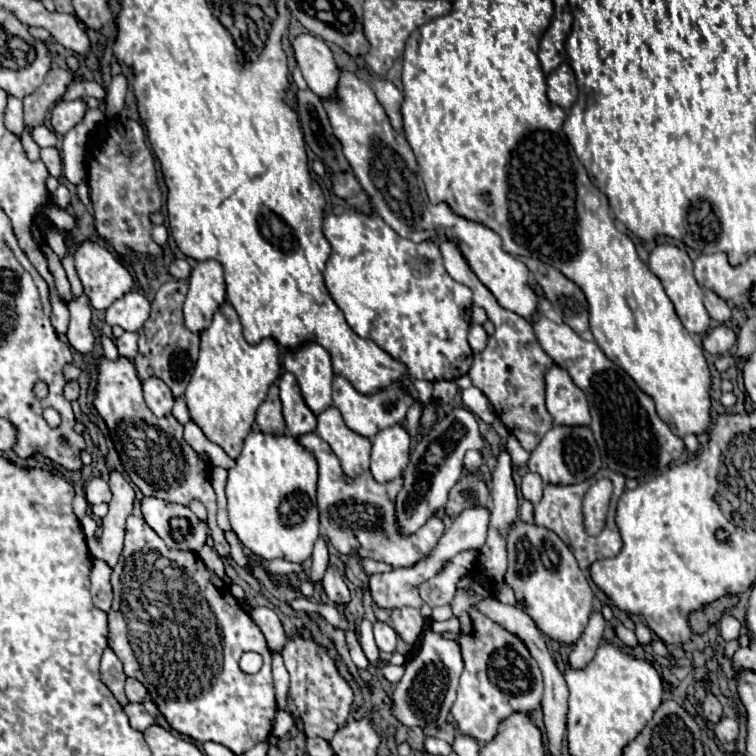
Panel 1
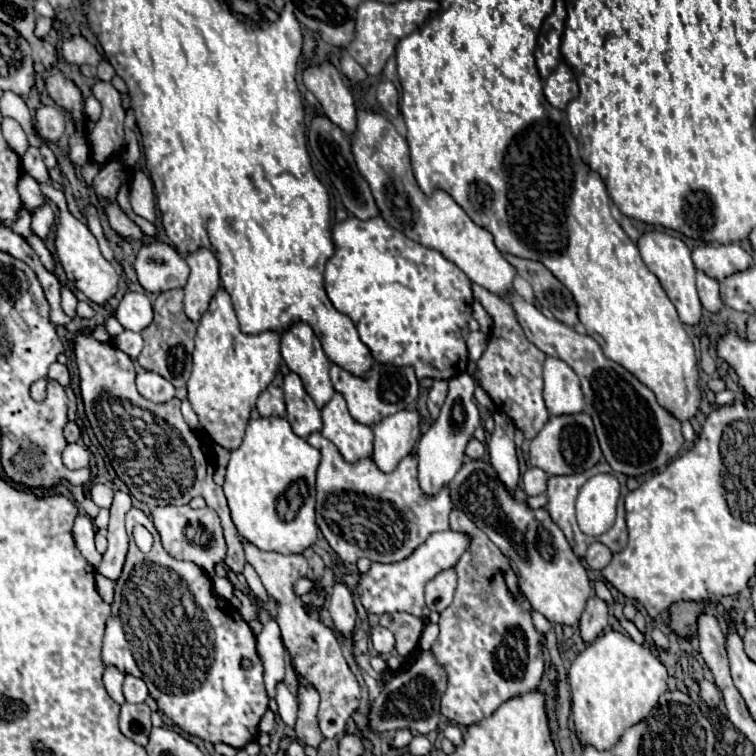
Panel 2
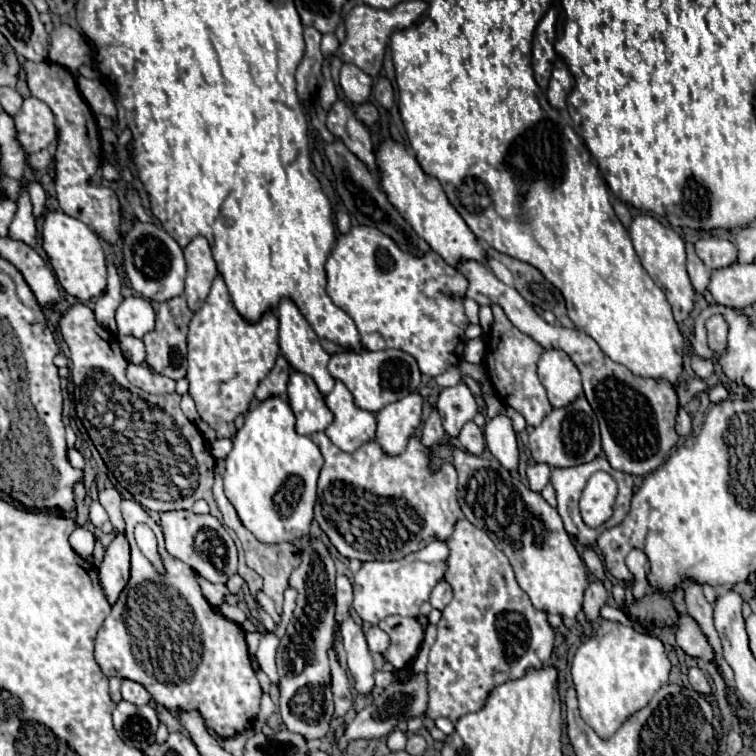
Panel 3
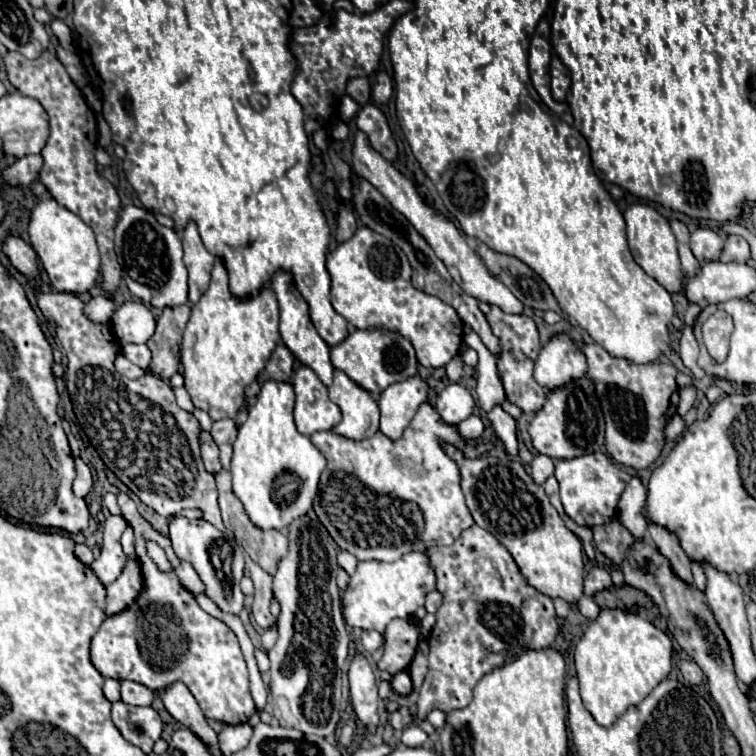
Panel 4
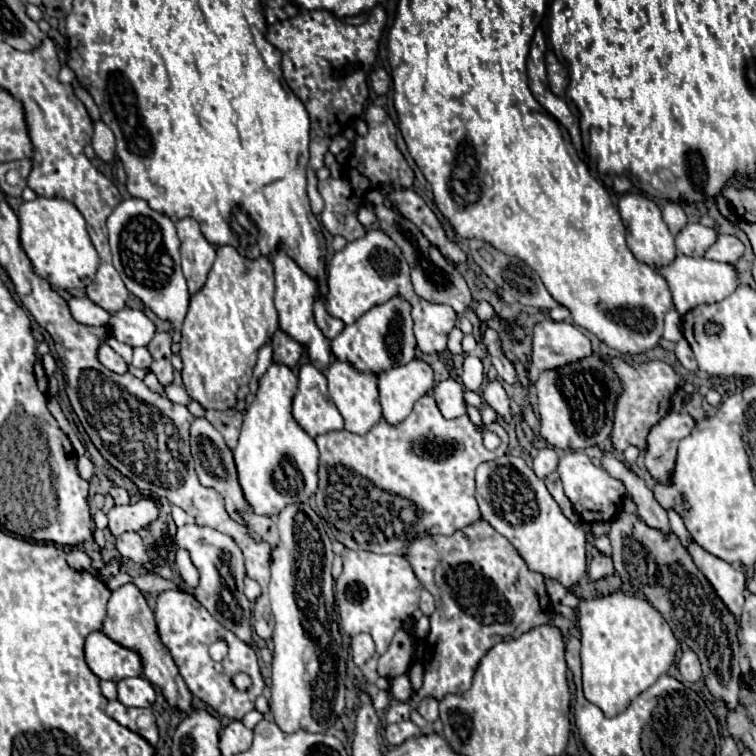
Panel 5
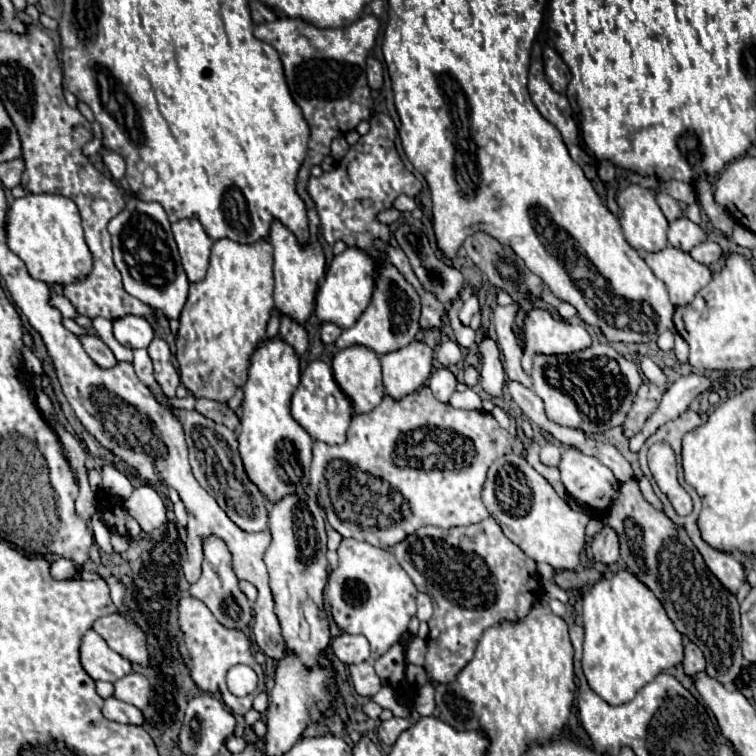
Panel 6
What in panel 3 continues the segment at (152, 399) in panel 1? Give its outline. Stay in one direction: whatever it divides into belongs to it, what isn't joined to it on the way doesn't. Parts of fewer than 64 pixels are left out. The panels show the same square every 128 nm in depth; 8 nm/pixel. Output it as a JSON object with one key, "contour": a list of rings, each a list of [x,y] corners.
{"contour":[[[128,364],[126,376],[134,386],[138,386],[146,392],[154,392],[154,394],[168,394],[176,386],[176,382],[172,378],[156,374],[144,364]]]}

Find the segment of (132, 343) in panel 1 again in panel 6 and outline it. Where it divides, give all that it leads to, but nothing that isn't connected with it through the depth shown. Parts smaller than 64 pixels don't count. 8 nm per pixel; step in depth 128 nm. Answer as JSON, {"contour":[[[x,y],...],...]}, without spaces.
{"contour":[[[144,348],[134,350],[134,362],[132,364],[134,364],[138,380],[144,382],[152,390],[158,404],[164,404],[164,408],[168,408],[182,422],[182,428],[186,432],[188,450],[190,450],[190,466],[192,466],[192,472],[194,472],[196,480],[200,482],[200,486],[216,498],[220,508],[228,514],[228,518],[238,528],[242,528],[244,532],[264,532],[268,528],[266,500],[264,500],[262,492],[256,488],[256,484],[252,484],[252,480],[248,480],[248,474],[244,472],[244,464],[242,464],[240,454],[238,454],[236,434],[230,428],[226,428],[224,424],[208,420],[206,416],[202,416],[196,410],[184,410],[184,408],[172,406],[168,402],[166,394],[160,392],[160,386],[156,384],[154,370],[152,370],[152,360],[150,360],[150,356]]]}

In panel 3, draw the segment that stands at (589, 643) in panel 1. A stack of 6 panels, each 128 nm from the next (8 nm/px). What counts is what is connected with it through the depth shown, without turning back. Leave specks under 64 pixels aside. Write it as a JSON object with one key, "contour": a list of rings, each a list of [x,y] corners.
{"contour":[[[592,580],[584,592],[584,612],[590,622],[598,618],[600,606],[608,600],[608,590],[600,580]]]}

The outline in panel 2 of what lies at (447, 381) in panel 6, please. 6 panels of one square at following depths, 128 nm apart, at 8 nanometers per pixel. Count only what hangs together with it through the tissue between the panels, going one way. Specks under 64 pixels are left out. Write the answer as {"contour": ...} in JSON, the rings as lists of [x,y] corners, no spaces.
{"contour":[[[462,372],[448,380],[448,396],[440,410],[438,420],[432,424],[432,430],[422,434],[416,456],[418,456],[418,480],[420,488],[426,494],[436,494],[444,484],[448,484],[462,466],[464,448],[472,438],[474,430],[480,426],[480,412],[474,400],[474,380],[470,374]]]}

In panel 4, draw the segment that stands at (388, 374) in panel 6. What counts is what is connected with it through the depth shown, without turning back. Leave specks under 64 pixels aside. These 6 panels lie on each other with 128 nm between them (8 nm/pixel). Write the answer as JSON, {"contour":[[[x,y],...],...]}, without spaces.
{"contour":[[[410,376],[400,384],[390,384],[380,396],[380,432],[396,440],[402,436],[404,428],[410,424],[418,406],[426,402],[428,384],[424,378]]]}

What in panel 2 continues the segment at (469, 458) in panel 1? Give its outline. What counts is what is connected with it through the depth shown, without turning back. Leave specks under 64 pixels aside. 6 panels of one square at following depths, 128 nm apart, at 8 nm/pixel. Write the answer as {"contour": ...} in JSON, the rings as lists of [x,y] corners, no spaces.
{"contour":[[[472,438],[470,444],[466,446],[466,456],[468,458],[482,458],[484,452],[486,452],[486,446],[480,440],[476,440],[476,438]]]}

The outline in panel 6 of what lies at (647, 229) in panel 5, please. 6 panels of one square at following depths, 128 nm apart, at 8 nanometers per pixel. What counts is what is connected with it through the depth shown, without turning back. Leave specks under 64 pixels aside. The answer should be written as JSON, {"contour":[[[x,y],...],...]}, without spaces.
{"contour":[[[628,184],[616,198],[620,226],[626,242],[638,252],[656,252],[668,246],[668,220],[662,214],[652,190]]]}

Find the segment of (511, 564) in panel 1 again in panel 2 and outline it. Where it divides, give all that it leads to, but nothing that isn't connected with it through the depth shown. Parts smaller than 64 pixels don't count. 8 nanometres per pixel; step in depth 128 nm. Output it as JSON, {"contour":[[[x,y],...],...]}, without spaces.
{"contour":[[[466,460],[450,482],[450,498],[498,548],[510,558],[520,590],[532,604],[532,610],[544,614],[554,624],[576,624],[592,594],[586,568],[572,552],[564,532],[548,516],[546,508],[532,510],[518,502],[500,482],[492,464],[484,460]]]}

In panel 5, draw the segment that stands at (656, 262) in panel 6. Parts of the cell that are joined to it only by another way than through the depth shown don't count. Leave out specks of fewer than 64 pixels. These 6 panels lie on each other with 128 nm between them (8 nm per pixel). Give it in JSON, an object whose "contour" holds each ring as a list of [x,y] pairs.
{"contour":[[[678,254],[672,264],[660,266],[658,274],[668,282],[668,288],[672,292],[672,302],[674,302],[674,308],[678,314],[686,314],[688,310],[692,310],[694,306],[704,304],[704,302],[724,300],[738,286],[736,270],[730,264],[722,264],[722,262],[706,260],[706,258],[690,258],[684,254]]]}

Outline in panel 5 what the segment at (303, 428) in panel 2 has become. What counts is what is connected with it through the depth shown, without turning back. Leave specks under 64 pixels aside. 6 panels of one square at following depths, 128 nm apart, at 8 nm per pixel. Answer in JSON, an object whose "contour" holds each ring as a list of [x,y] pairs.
{"contour":[[[304,364],[298,372],[298,392],[294,396],[292,402],[292,414],[296,418],[296,422],[312,436],[320,436],[326,432],[334,432],[334,430],[342,430],[344,428],[344,420],[338,412],[338,408],[334,406],[334,402],[328,396],[328,388],[326,388],[326,376],[322,370],[318,370],[312,364]]]}

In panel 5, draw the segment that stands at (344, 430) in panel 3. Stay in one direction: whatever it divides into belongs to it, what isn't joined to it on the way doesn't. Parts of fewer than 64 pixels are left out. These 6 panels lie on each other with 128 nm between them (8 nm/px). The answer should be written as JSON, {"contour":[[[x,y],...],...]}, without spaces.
{"contour":[[[334,360],[326,372],[326,378],[328,378],[330,398],[344,418],[344,428],[356,434],[368,432],[382,416],[382,408],[378,402],[378,376],[374,372],[360,372],[348,362]]]}

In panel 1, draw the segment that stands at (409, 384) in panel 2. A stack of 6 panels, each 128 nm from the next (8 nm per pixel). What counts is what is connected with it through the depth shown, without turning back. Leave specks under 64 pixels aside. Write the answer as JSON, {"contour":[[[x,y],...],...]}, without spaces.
{"contour":[[[334,376],[332,392],[334,392],[332,394],[334,406],[342,412],[346,426],[366,438],[372,438],[376,432],[380,432],[382,428],[388,428],[392,424],[402,424],[406,420],[408,408],[414,402],[414,398],[408,394],[408,390],[400,382],[392,382],[386,388],[380,388],[372,394],[360,394],[344,376]]]}

